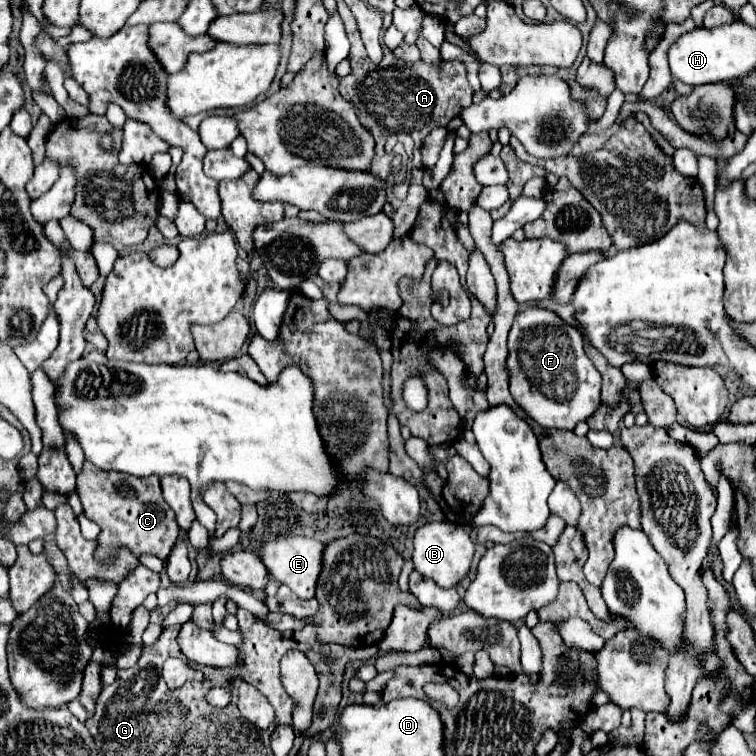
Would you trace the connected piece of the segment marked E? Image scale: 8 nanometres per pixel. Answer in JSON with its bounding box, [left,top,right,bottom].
[257,536,325,600]

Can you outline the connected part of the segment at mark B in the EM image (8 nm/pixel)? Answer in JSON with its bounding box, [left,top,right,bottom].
[413,522,475,588]

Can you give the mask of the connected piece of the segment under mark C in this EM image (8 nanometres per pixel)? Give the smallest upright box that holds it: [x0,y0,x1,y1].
[77,462,179,562]

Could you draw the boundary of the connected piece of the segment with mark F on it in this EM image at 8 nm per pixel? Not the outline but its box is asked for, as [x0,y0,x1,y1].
[507,308,601,430]

